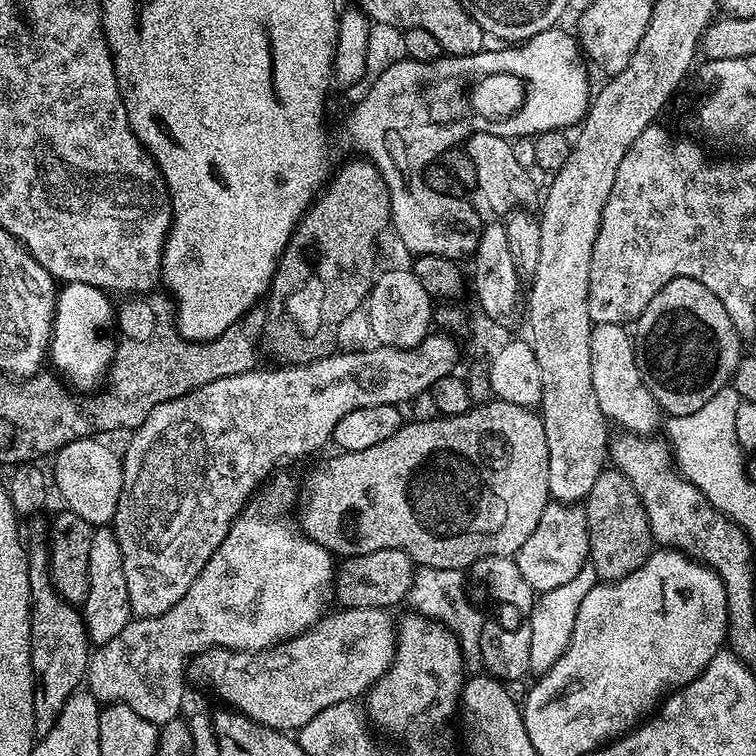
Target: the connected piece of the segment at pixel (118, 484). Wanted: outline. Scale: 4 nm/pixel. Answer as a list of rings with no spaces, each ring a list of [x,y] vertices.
[[[92,436],[76,439],[60,448],[52,458],[52,482],[66,502],[65,507],[96,528],[109,525],[116,516],[124,481],[123,459],[98,440],[101,439]]]

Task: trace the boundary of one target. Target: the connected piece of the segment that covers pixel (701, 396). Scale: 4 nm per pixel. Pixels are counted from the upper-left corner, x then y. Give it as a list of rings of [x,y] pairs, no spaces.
[[[674,278],[650,298],[646,310],[642,310],[634,321],[634,343],[636,345],[636,361],[644,384],[654,394],[656,403],[669,417],[694,414],[694,410],[702,410],[710,398],[719,396],[725,391],[732,375],[742,359],[742,341],[730,314],[726,314],[726,306],[702,282],[694,278]]]

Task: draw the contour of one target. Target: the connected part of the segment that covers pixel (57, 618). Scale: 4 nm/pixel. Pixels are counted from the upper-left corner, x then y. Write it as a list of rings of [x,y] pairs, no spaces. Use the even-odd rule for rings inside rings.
[[[36,524],[32,528],[32,540],[26,551],[28,554],[28,577],[30,578],[30,598],[32,599],[32,621],[30,630],[30,654],[32,655],[32,678],[34,687],[34,722],[37,737],[46,735],[55,726],[55,720],[66,706],[67,699],[85,683],[90,659],[90,641],[84,625],[81,609],[75,604],[67,604],[52,585],[52,575],[48,572],[48,546],[45,543],[45,525]]]

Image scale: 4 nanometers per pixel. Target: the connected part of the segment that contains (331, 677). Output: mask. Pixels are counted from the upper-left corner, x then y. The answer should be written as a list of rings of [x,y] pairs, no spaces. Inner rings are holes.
[[[341,607],[340,612],[325,615],[319,622],[308,631],[303,632],[301,636],[295,636],[292,640],[285,640],[284,643],[276,645],[274,648],[267,649],[262,652],[236,652],[233,648],[207,648],[205,652],[198,652],[190,660],[190,676],[197,680],[200,684],[212,688],[212,692],[227,707],[241,712],[246,718],[250,718],[254,722],[258,722],[267,728],[277,728],[279,732],[289,734],[295,733],[302,726],[306,726],[306,722],[310,722],[310,718],[314,718],[314,714],[318,714],[322,710],[326,710],[335,704],[343,704],[345,702],[355,701],[355,696],[360,697],[367,693],[372,684],[382,675],[386,669],[392,665],[393,658],[396,657],[396,629],[397,625],[391,620],[389,613],[383,608],[345,608]]]

